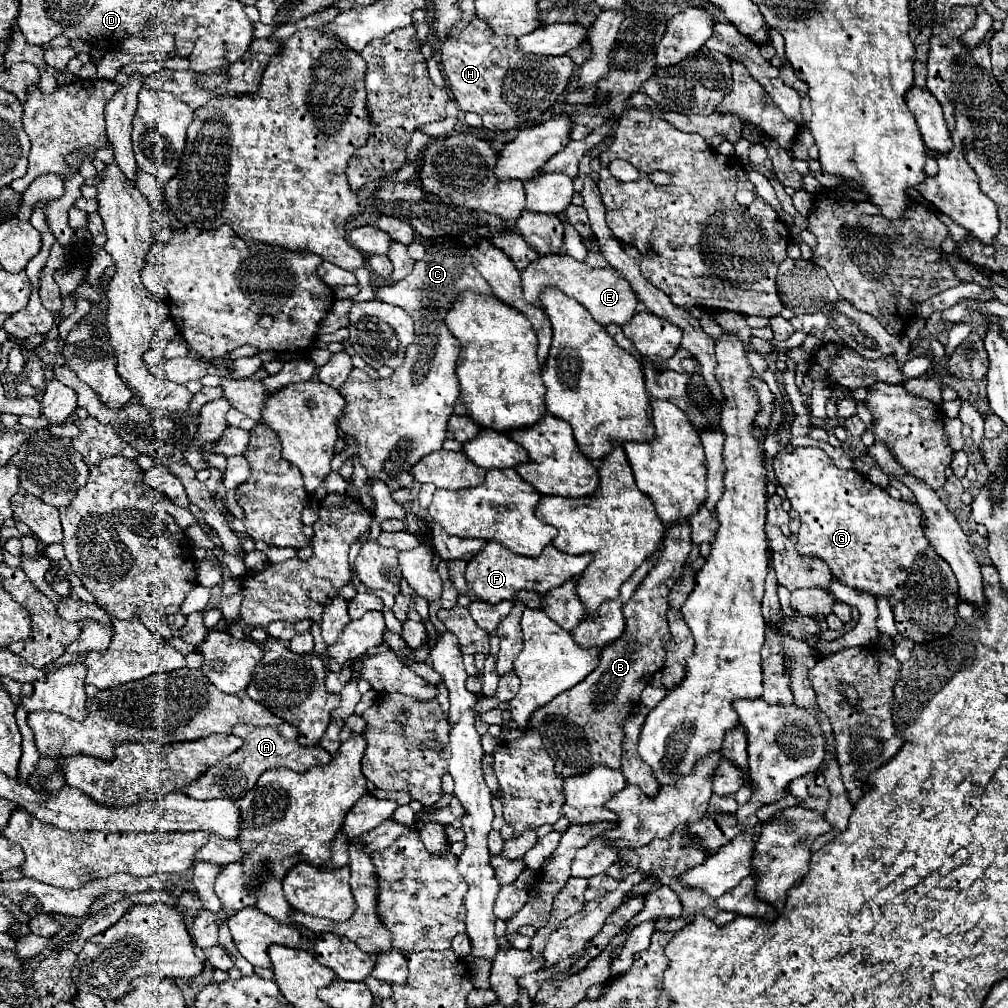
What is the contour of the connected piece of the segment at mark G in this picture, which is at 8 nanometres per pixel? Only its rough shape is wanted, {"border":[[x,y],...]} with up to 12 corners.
{"border":[[820,448],[780,450],[798,552],[888,598],[914,642],[958,586],[916,504]]}

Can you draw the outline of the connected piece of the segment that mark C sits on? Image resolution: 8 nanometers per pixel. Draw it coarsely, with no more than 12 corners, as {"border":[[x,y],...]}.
{"border":[[432,242],[376,298],[416,326],[390,378],[352,368],[336,426],[370,480],[414,488],[460,396],[444,324],[492,294],[468,248]]}

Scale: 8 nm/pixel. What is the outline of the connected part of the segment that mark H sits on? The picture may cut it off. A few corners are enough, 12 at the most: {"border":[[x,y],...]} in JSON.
{"border":[[474,18],[440,50],[462,112],[526,128],[574,76]]}

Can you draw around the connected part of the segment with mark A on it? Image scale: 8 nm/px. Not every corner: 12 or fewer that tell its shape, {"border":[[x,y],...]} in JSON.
{"border":[[238,724],[242,748],[184,792],[240,800],[270,768],[306,772],[332,760],[298,728]]}

